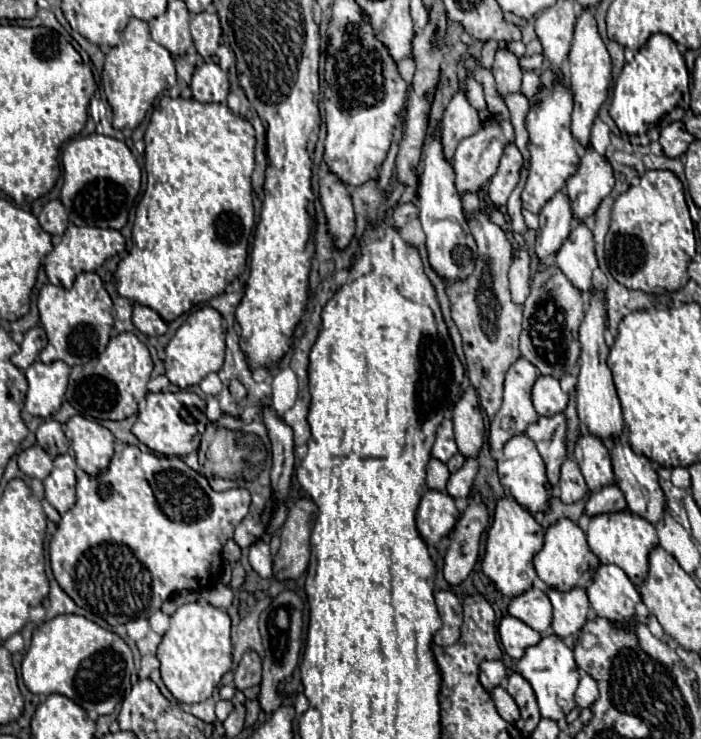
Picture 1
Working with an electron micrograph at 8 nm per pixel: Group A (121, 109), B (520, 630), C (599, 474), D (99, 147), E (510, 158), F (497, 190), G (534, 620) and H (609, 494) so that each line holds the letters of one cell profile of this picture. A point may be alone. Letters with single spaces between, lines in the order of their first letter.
A
B
C
D
E F
G
H

